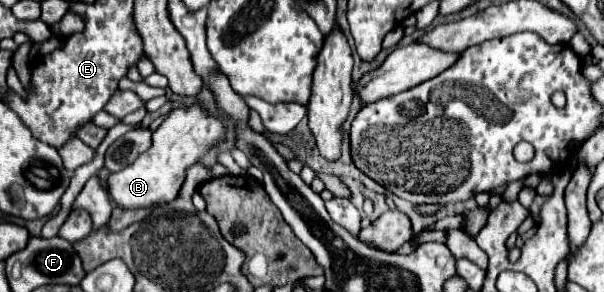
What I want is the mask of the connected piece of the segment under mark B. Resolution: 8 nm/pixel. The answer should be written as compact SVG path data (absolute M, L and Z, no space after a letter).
M201 105L187 109L173 109L167 119L153 131L153 145L149 151L139 155L135 163L127 165L123 171L111 173L107 177L107 189L111 199L121 209L149 209L165 201L173 201L185 179L187 167L197 163L211 145L215 145L225 133L225 123L221 117L209 117Z

